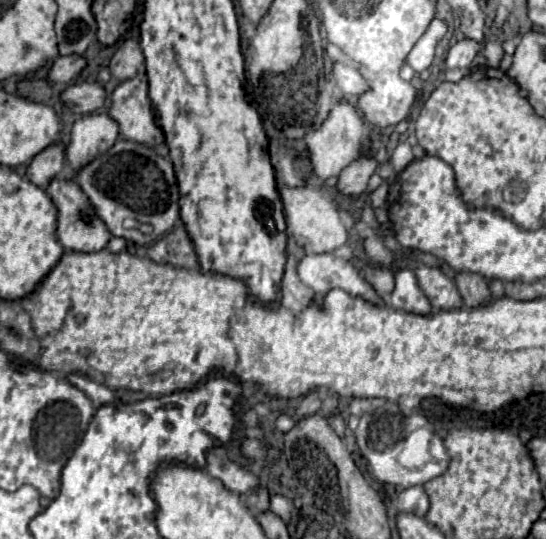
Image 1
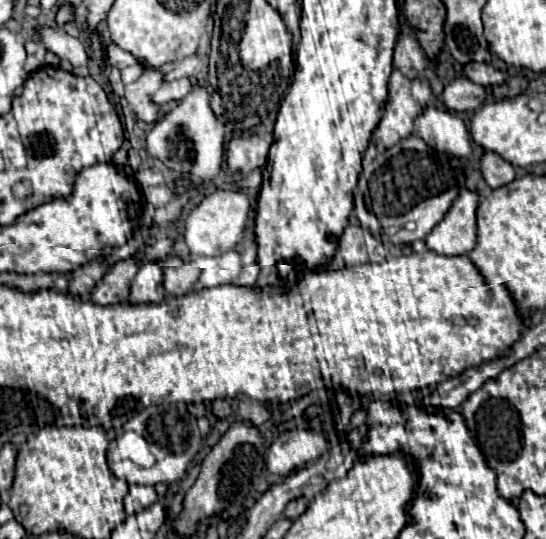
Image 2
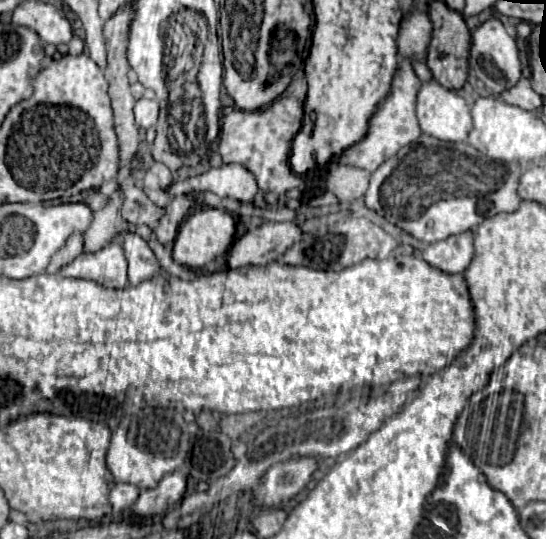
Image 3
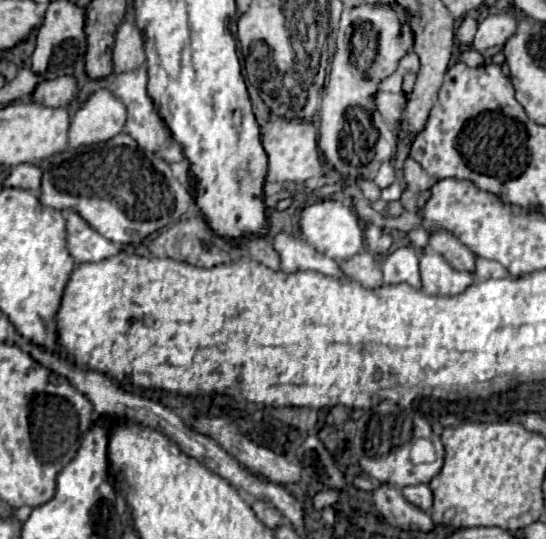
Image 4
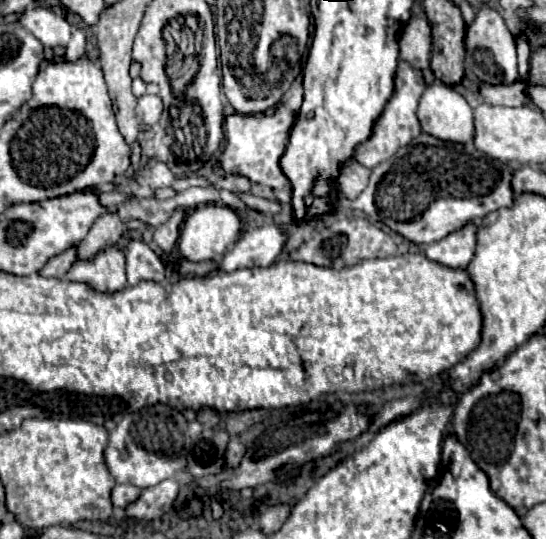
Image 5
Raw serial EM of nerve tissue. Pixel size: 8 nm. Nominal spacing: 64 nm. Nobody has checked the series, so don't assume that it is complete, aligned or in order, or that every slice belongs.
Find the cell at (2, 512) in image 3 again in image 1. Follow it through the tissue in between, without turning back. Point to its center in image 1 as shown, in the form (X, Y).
(545, 456)

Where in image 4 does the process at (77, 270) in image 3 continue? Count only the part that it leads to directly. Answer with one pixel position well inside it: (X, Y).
(437, 278)

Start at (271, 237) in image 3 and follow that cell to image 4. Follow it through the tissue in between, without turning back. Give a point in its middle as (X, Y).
(296, 255)

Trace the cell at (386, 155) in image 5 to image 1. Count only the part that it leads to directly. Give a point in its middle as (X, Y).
(130, 109)

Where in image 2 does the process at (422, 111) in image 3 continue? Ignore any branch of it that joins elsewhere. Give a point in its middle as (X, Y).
(443, 131)

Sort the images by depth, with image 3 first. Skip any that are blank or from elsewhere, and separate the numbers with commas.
3, 5, 4, 2, 1

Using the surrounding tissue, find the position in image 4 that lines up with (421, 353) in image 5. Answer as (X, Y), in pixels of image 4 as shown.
(124, 353)

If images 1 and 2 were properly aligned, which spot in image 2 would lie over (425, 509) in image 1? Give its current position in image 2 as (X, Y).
(129, 509)

